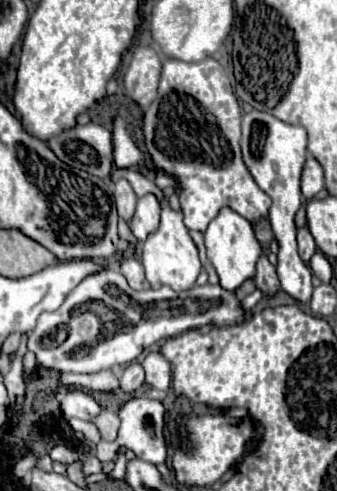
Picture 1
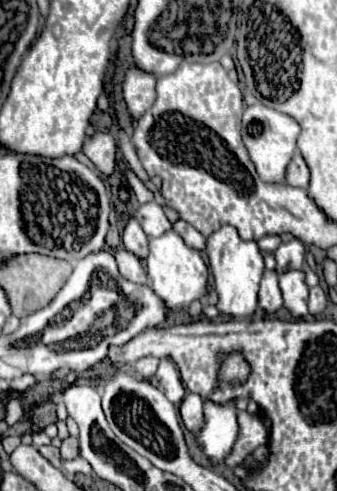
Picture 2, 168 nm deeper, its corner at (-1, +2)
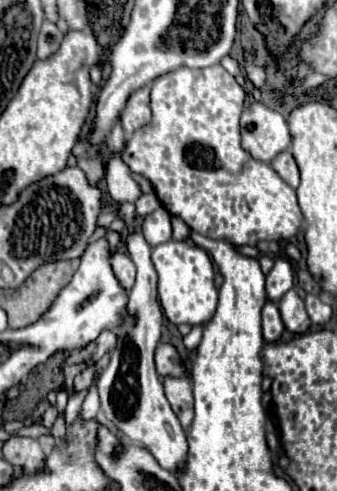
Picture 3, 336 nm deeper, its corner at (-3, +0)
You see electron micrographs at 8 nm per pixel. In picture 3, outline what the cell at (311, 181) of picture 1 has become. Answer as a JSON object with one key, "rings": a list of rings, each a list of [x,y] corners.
{"rings":[[[285,151],[285,153],[279,153],[273,161],[271,161],[271,167],[277,171],[277,175],[287,183],[291,185],[293,189],[297,189],[299,185],[299,167],[291,155],[291,151]]]}

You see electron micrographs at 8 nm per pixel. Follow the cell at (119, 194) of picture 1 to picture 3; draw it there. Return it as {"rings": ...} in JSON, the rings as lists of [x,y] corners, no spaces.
{"rings":[[[133,233],[125,239],[125,243],[137,267],[137,281],[129,291],[127,315],[117,329],[117,345],[111,351],[111,361],[97,383],[101,397],[101,415],[127,439],[143,443],[163,469],[177,471],[185,467],[187,439],[179,419],[165,399],[163,383],[159,381],[153,361],[163,323],[161,305],[157,301],[157,271],[151,263],[151,245],[143,235]]]}

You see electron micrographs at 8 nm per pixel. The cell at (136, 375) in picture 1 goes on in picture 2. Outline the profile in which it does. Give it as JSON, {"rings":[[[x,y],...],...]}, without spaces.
{"rings":[[[143,357],[143,359],[139,359],[139,361],[133,365],[133,369],[135,369],[135,373],[137,373],[139,377],[149,379],[149,377],[153,377],[153,373],[157,371],[157,365],[159,365],[159,359],[157,359],[157,357]]]}

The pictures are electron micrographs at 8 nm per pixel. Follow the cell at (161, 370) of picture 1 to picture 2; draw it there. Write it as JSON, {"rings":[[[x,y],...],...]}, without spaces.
{"rings":[[[161,359],[159,361],[159,369],[155,373],[155,379],[157,379],[157,387],[165,393],[165,397],[179,405],[181,399],[185,397],[185,387],[181,383],[181,377],[179,377],[179,371],[175,369],[173,361],[169,359]]]}

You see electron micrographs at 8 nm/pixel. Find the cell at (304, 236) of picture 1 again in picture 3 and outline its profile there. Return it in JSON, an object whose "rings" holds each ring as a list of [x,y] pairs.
{"rings":[[[277,257],[275,267],[267,275],[267,283],[265,283],[267,299],[277,303],[291,287],[293,287],[293,269],[289,261],[285,261],[285,257]]]}

